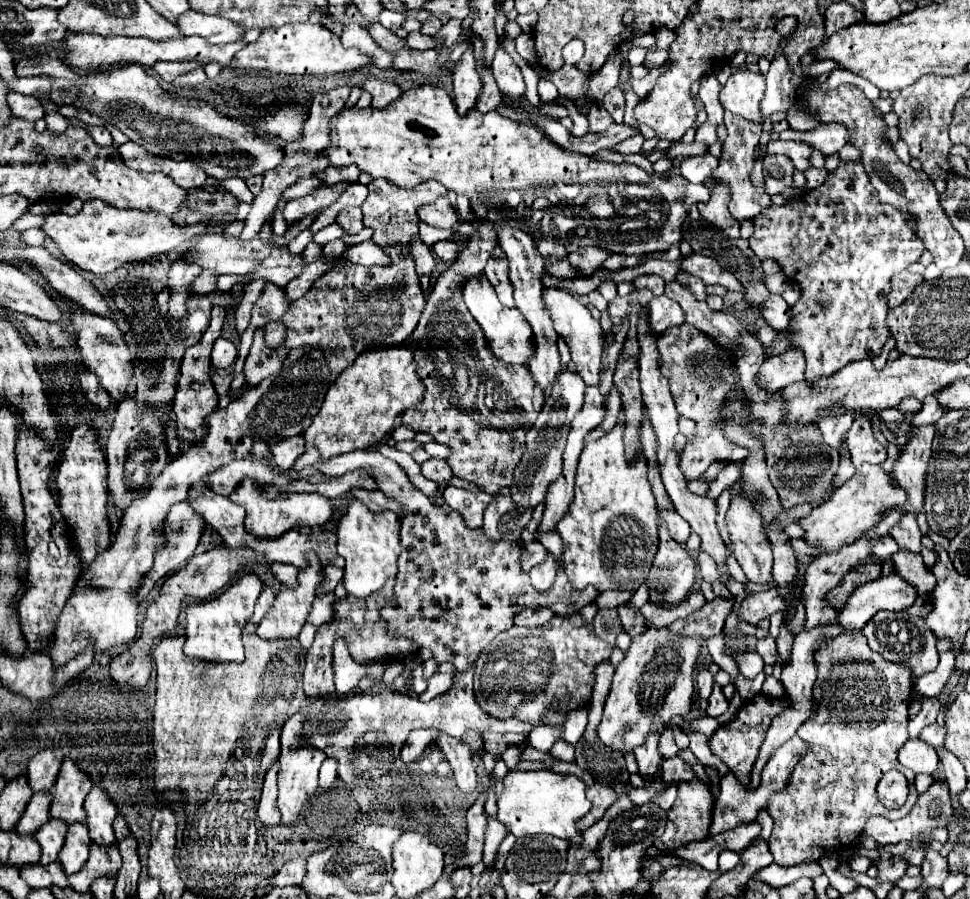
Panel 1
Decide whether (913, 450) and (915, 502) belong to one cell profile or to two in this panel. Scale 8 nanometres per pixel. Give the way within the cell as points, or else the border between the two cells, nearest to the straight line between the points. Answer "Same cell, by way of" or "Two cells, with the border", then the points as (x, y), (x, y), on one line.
Same cell, by way of (914, 476)

